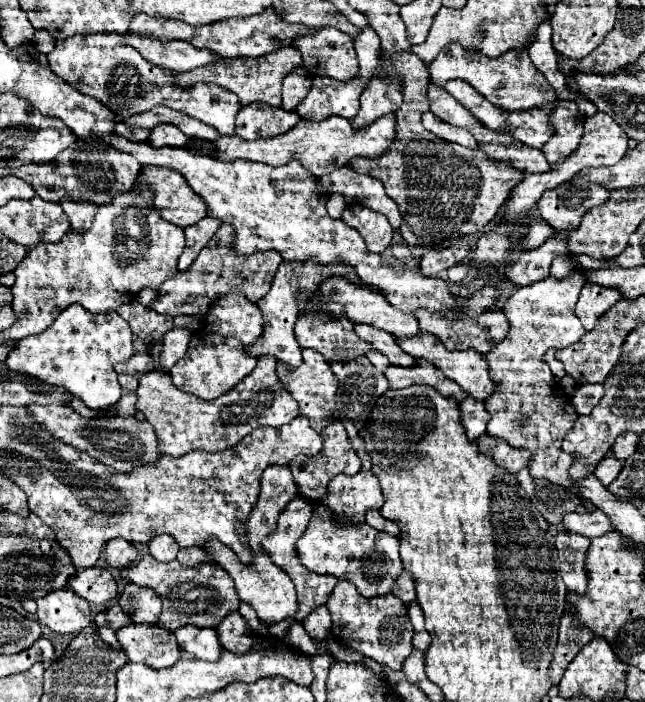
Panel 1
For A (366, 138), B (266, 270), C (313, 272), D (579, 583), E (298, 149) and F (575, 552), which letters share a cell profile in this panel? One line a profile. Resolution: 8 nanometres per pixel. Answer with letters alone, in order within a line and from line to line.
A E
B
C
D F

